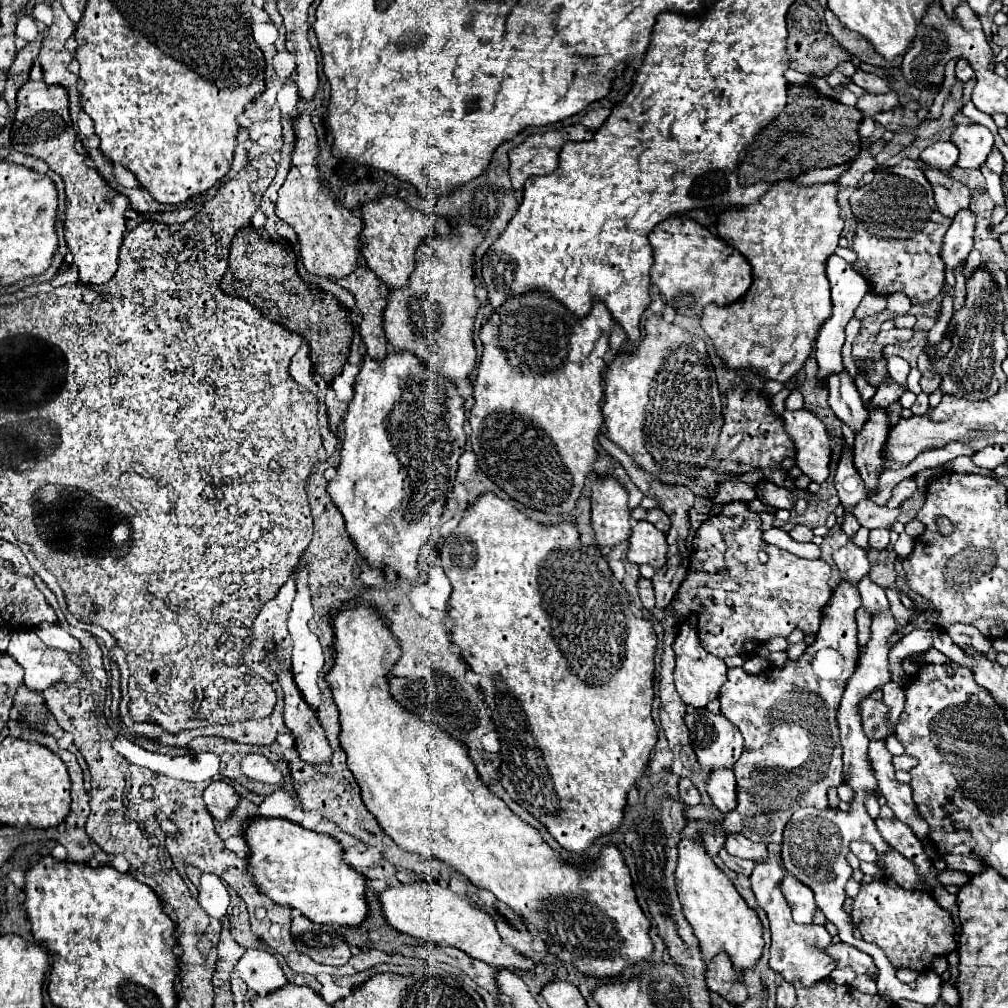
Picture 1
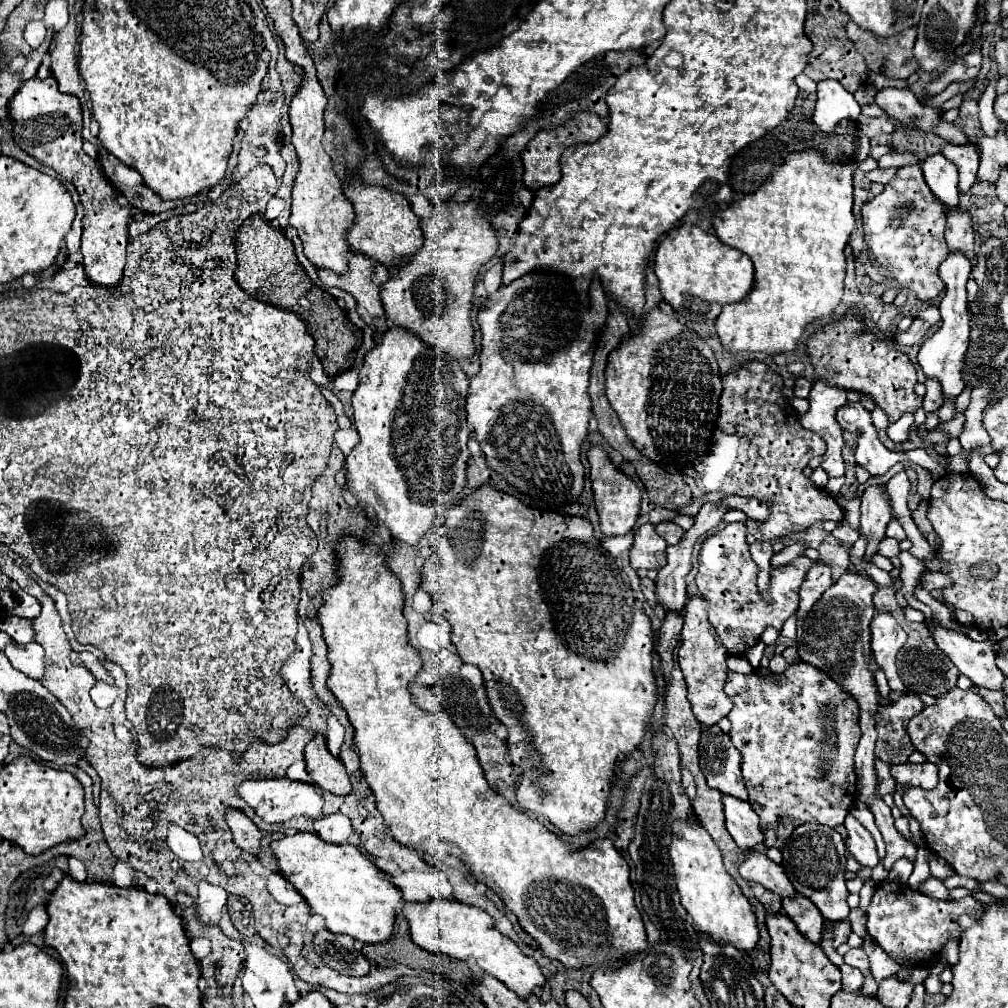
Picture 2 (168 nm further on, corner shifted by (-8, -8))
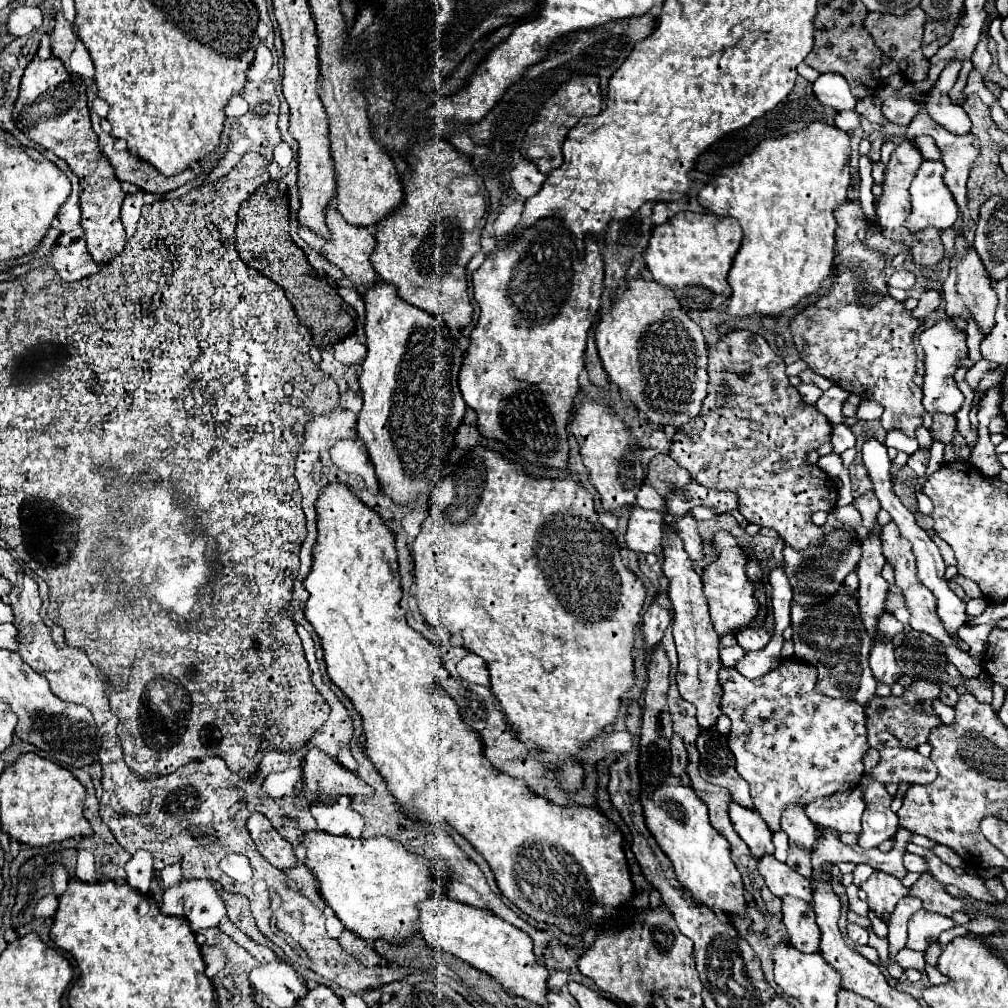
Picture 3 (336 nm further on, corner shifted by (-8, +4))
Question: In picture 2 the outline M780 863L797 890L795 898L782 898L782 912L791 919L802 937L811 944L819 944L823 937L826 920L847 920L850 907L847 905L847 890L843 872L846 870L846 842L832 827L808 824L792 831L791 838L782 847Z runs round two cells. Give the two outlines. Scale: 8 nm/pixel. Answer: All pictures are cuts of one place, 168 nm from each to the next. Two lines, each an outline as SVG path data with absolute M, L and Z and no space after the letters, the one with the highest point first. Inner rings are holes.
M808 824L792 831L791 838L782 847L780 863L798 895L810 899L819 908L825 920L847 920L850 907L847 905L847 890L843 872L846 870L846 842L832 827Z
M798 894L795 898L782 898L782 912L791 919L796 930L807 942L820 943L826 920L810 899Z

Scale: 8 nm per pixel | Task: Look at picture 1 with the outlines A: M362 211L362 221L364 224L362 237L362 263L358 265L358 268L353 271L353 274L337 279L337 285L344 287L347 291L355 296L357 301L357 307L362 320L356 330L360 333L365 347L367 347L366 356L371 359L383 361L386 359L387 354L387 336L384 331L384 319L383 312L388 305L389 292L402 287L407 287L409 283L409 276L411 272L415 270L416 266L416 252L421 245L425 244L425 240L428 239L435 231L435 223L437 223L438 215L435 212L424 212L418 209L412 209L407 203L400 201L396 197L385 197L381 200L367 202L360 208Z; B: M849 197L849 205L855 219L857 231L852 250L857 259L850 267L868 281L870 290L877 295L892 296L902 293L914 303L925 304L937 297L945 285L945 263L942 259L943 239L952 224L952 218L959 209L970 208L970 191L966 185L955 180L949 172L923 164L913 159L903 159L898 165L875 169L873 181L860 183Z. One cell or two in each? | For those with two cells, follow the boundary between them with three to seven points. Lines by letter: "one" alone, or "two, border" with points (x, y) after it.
A: two, border (362, 263), (377, 277), (390, 290)
B: two, border (922, 165), (924, 177), (932, 188), (936, 206), (943, 214), (951, 218)

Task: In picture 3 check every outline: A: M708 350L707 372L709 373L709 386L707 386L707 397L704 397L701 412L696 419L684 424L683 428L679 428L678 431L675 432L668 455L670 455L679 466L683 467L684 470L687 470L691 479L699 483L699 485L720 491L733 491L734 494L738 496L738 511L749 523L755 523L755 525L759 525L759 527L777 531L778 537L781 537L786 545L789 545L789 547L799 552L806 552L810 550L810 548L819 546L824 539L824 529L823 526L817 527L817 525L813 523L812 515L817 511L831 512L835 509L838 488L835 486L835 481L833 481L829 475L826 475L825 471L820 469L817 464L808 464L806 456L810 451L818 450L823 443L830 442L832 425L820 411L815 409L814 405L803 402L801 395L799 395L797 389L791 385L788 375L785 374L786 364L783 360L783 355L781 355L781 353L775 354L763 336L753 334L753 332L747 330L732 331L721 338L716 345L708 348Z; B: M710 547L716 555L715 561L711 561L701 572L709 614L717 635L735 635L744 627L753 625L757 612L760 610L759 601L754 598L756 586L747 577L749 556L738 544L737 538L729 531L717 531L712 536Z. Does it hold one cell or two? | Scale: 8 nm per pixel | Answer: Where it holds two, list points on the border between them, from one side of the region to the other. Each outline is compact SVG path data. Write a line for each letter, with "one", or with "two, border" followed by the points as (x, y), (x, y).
A: one
B: one

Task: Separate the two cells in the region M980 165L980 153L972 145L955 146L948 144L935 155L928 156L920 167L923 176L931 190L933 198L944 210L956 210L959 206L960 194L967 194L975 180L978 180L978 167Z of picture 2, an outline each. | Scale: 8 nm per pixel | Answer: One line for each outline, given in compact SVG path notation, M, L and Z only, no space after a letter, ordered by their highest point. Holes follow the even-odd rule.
M948 144L939 151L958 170L959 194L967 194L975 180L978 180L980 153L972 145L955 146Z
M936 153L920 163L923 176L933 198L944 210L956 210L959 206L958 170L956 165Z

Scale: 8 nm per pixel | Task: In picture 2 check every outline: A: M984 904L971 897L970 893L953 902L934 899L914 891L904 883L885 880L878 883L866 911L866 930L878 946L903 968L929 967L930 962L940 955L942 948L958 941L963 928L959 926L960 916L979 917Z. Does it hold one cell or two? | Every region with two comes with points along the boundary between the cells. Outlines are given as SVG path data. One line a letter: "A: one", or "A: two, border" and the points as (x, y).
A: one

